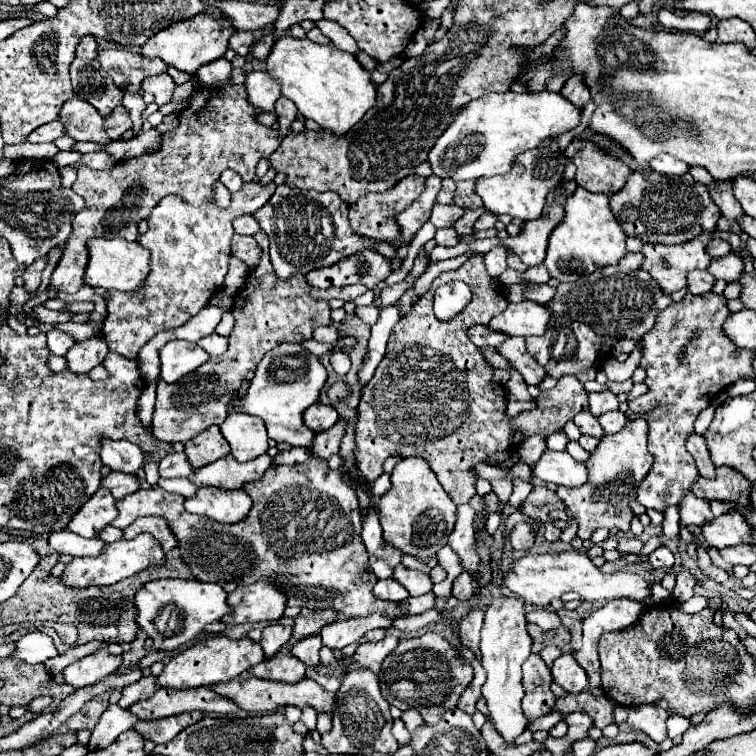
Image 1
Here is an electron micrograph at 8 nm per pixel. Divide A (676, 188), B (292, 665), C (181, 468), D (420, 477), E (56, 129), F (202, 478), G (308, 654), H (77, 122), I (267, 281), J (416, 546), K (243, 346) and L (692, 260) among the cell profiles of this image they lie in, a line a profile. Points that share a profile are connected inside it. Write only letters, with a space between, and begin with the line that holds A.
A
B
C
D J
E
F
G
H
I K
L

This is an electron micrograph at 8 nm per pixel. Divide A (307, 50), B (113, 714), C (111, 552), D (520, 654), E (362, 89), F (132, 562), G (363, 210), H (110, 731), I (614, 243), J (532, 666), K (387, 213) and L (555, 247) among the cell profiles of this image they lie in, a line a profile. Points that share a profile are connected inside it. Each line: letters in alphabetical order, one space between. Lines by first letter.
A E
B H
C F
D
G K
I L
J

